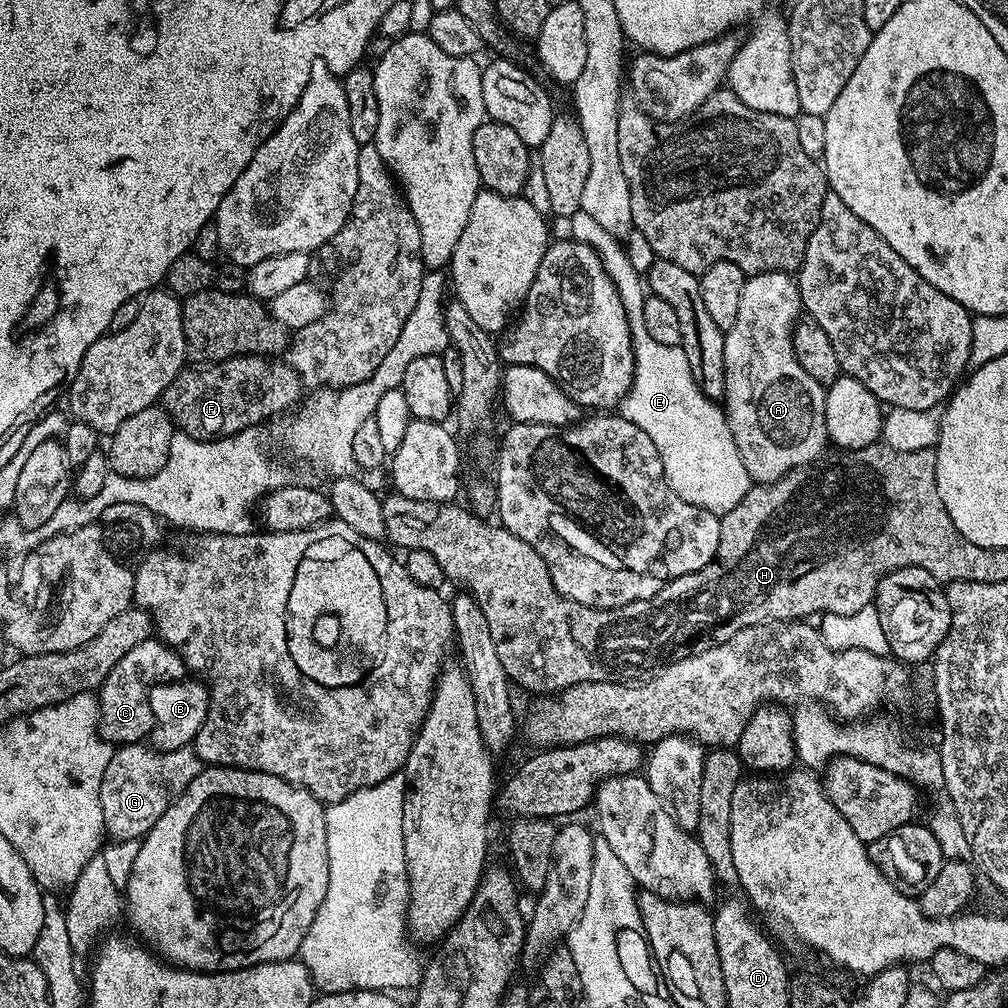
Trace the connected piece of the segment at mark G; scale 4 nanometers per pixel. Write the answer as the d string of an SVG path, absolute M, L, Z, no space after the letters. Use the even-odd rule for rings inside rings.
M144 742L117 747L110 758L110 766L106 766L106 774L102 774L100 787L105 833L113 841L139 841L201 770L202 761L191 747L169 752L160 752Z

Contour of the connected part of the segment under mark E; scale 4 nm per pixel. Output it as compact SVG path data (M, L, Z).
M575 212L570 218L570 224L571 239L589 244L600 255L604 273L611 278L631 324L636 372L632 375L632 389L618 405L619 415L632 420L639 428L646 430L646 434L650 434L650 442L654 442L662 458L664 477L674 494L678 494L678 498L700 502L705 496L706 499L713 500L708 501L713 505L727 505L741 495L742 488L736 485L741 473L736 465L738 457L735 451L730 450L732 436L723 407L702 394L702 390L694 382L694 374L690 374L690 362L686 362L683 348L662 346L662 342L654 342L654 338L646 334L646 326L642 322L646 284L641 273L630 266L627 247L610 234L610 230L590 218L590 214Z

